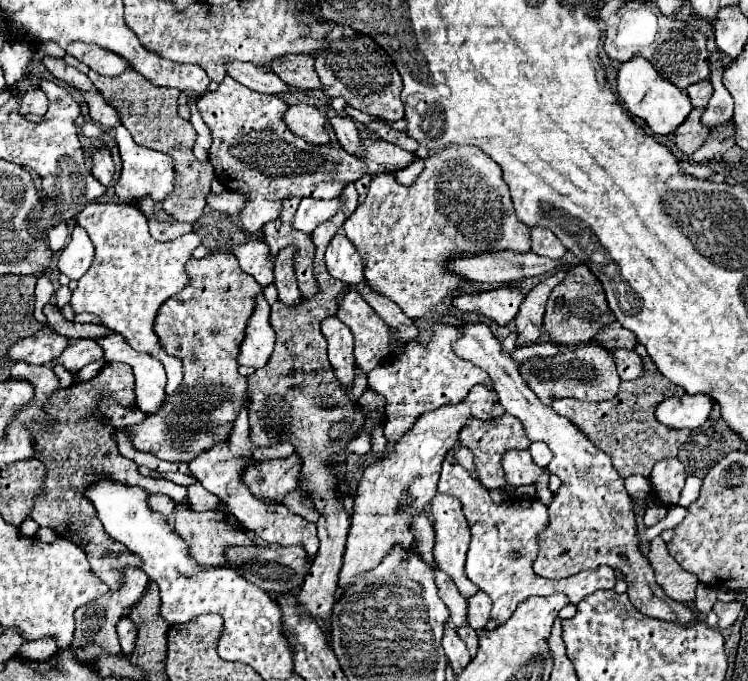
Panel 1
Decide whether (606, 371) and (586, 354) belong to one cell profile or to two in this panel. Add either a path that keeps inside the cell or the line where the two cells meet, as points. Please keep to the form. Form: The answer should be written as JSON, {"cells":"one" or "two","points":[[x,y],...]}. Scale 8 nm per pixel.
{"cells":"one","points":[[597,357]]}

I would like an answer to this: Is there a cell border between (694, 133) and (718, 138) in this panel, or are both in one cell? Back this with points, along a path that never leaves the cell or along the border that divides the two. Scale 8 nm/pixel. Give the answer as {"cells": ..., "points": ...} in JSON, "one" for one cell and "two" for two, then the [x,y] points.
{"cells":"two","points":[[687,157],[701,147],[709,136],[710,130]]}

